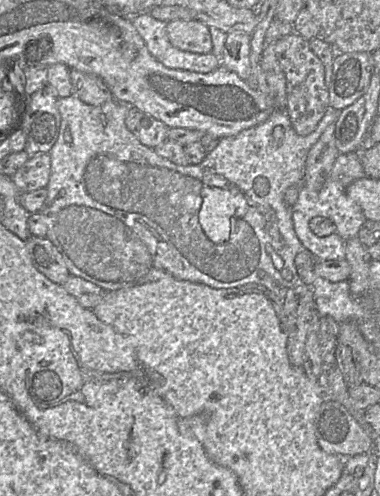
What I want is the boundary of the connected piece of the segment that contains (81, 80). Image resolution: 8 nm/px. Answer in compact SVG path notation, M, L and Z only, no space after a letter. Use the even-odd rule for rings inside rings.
M71 69L70 77L73 95L84 103L98 106L115 99L103 80L95 75Z

